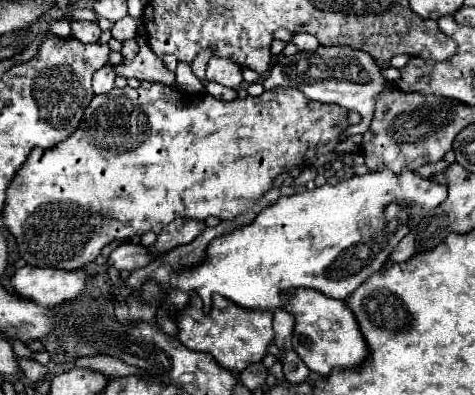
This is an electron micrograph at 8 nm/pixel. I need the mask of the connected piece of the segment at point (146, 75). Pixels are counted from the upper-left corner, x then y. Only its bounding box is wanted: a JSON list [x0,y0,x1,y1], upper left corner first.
[113,28,175,85]

